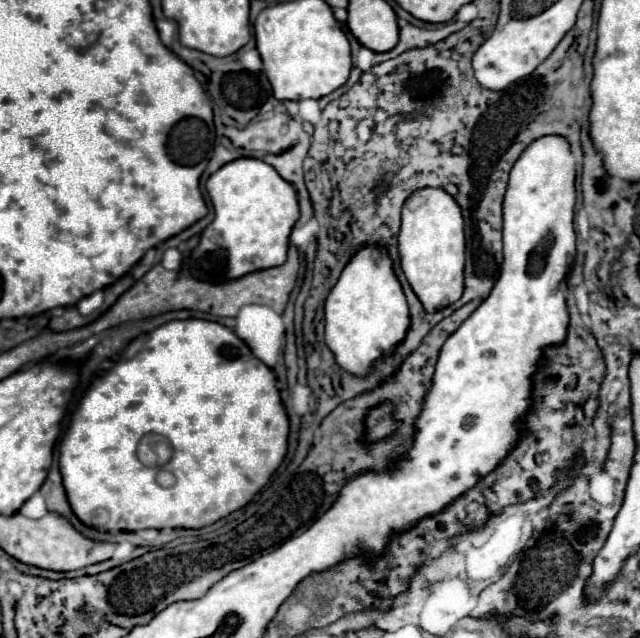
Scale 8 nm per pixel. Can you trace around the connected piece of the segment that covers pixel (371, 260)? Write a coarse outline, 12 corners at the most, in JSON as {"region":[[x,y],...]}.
{"region":[[360,249],[326,299],[326,345],[366,377],[410,327],[386,249]]}

